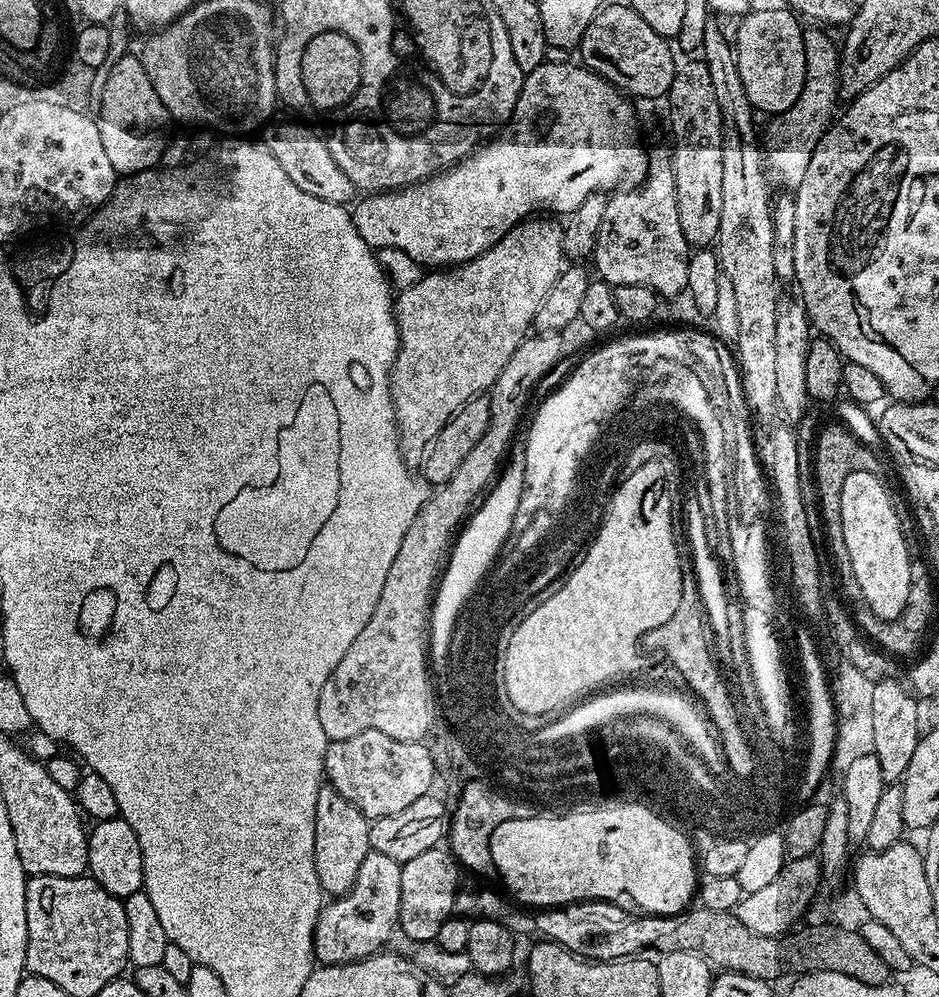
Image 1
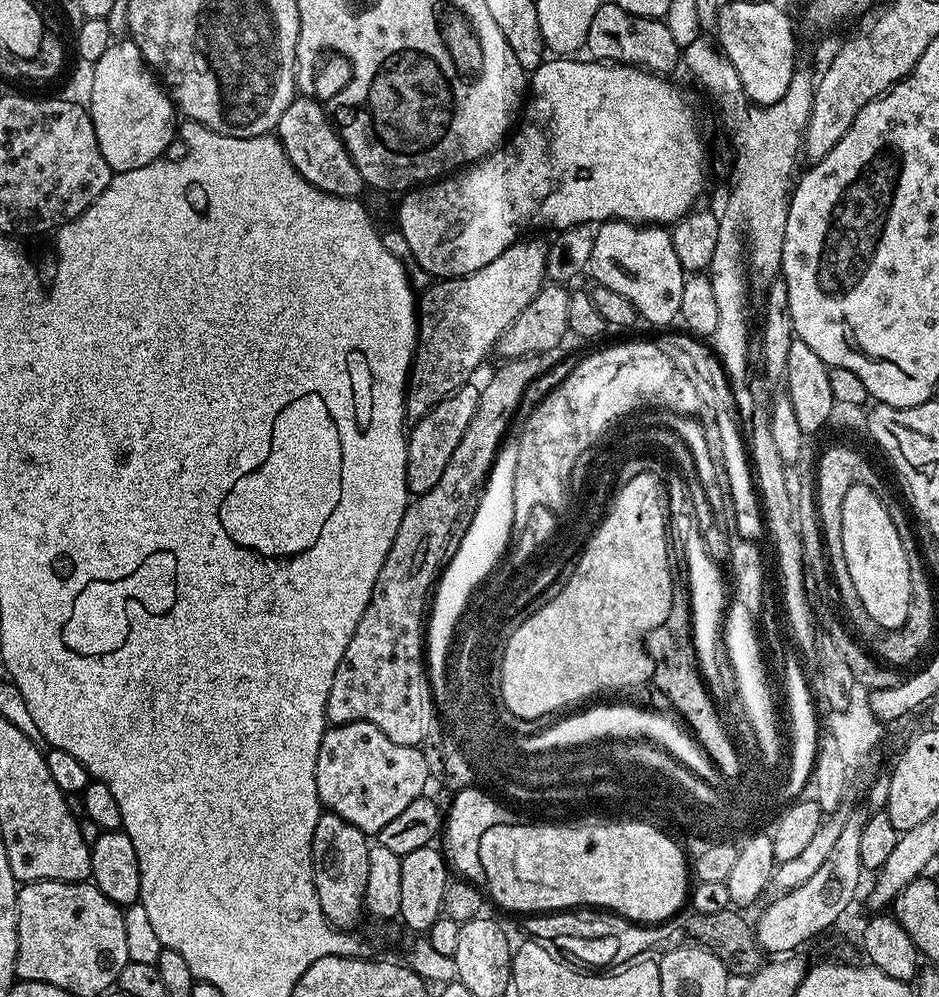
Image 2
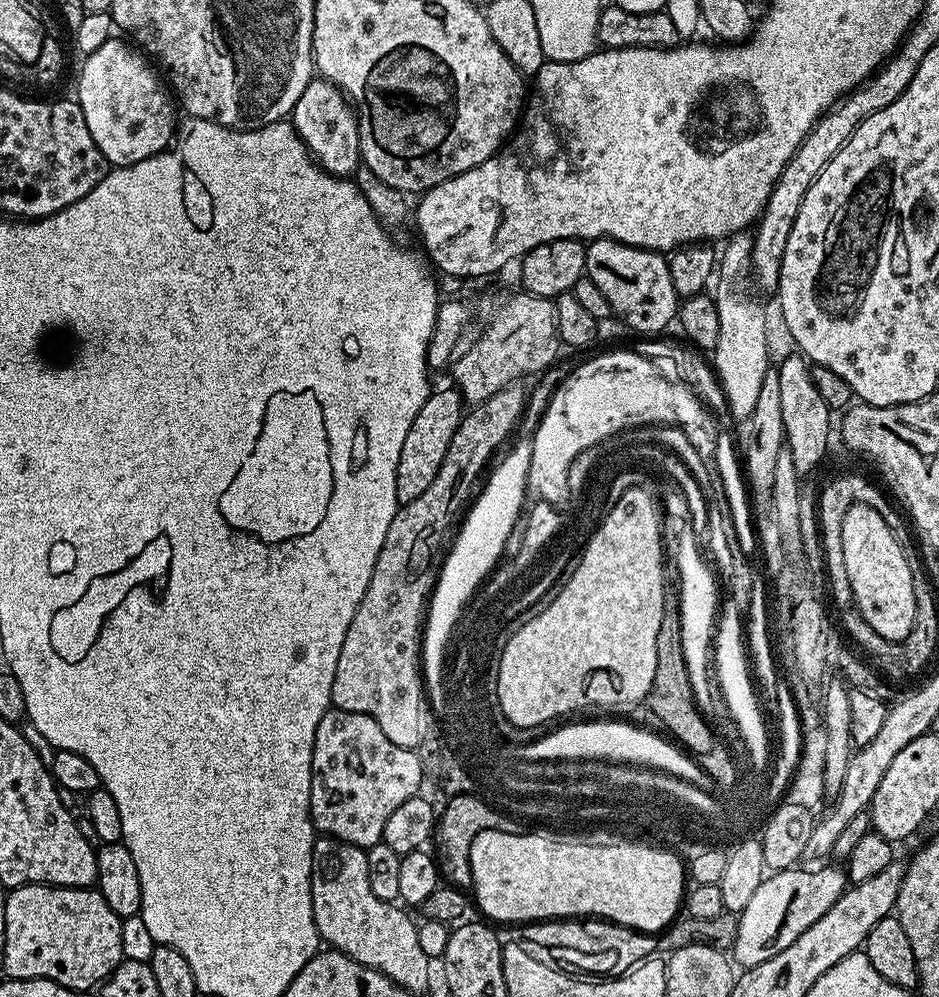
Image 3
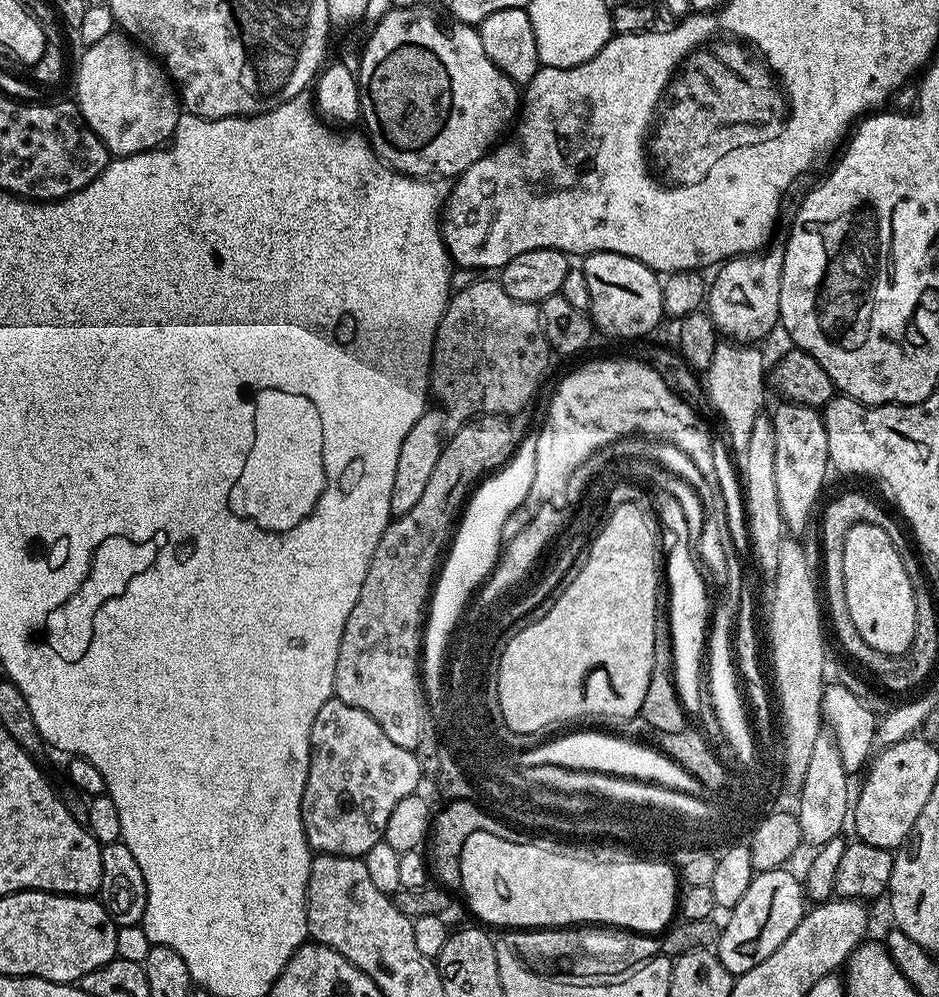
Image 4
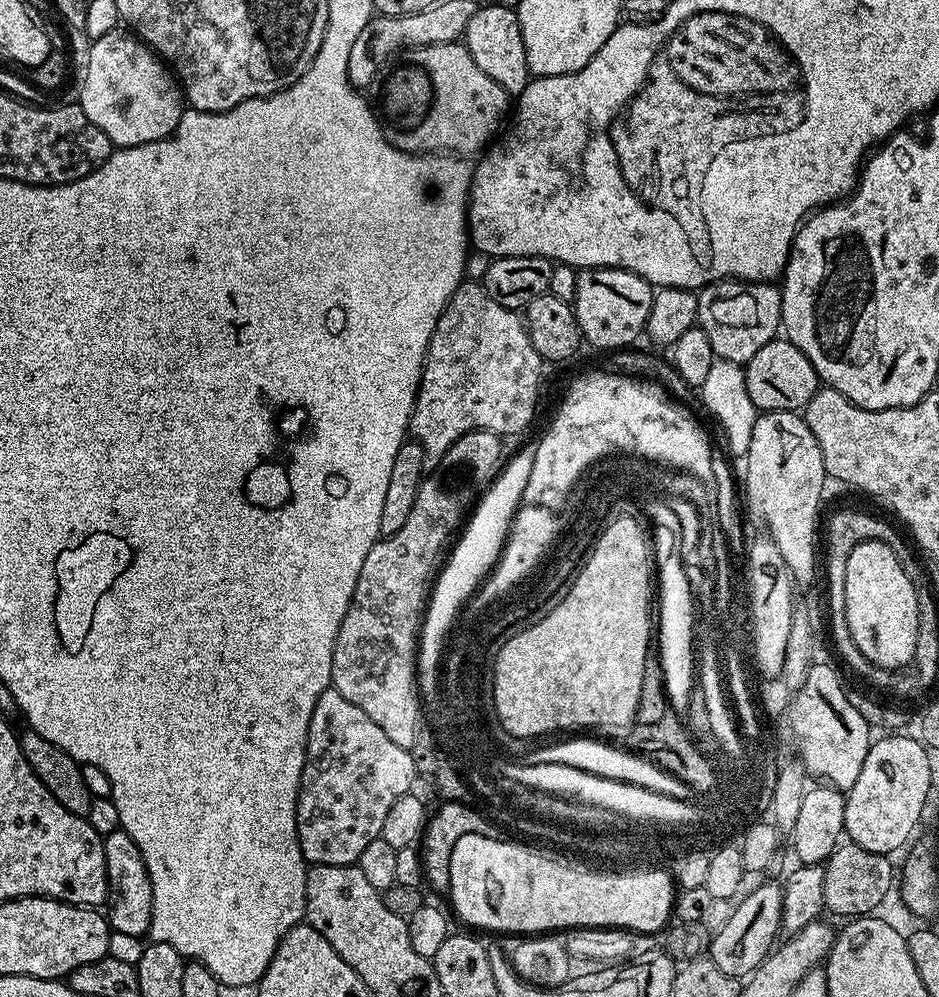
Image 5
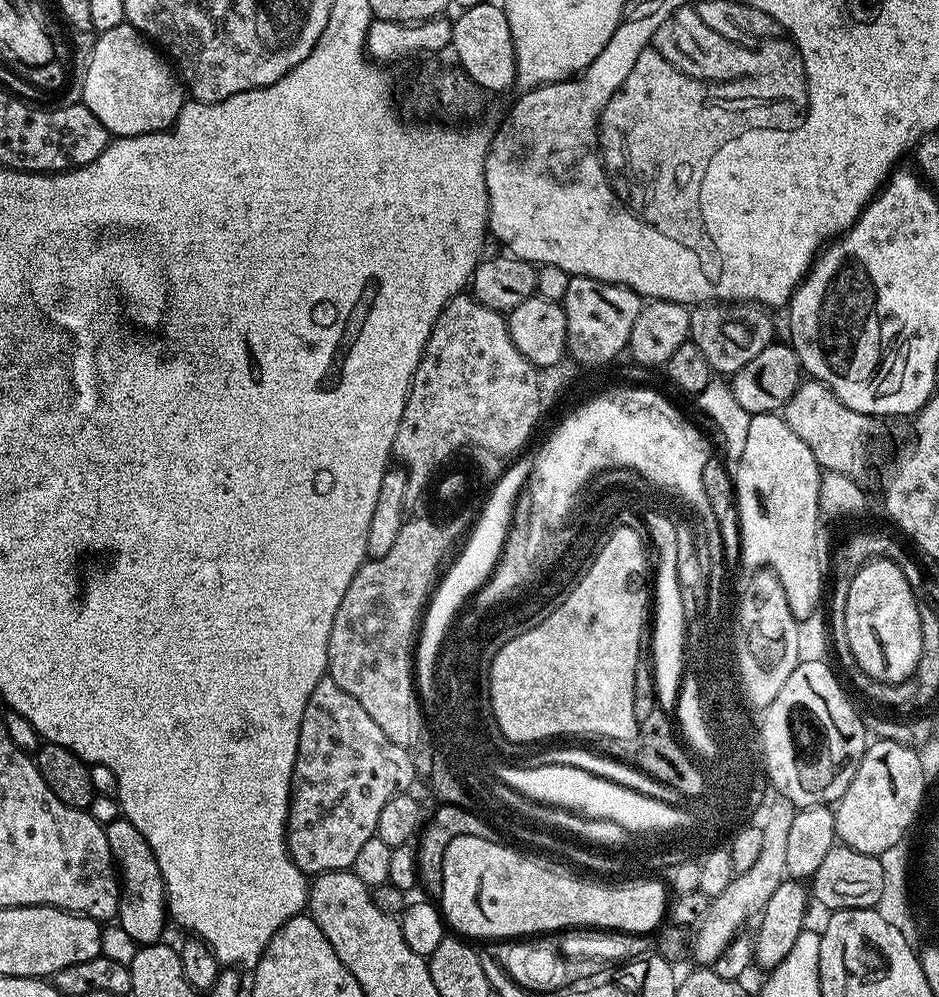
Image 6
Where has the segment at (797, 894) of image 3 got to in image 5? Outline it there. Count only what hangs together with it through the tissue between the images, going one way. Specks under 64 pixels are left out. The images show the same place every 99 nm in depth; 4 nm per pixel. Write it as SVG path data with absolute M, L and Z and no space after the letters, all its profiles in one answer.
M779 883L762 884L756 887L748 896L743 895L740 903L723 924L722 928L715 931L709 944L708 958L712 960L722 974L727 974L736 979L743 979L751 975L751 972L760 965L775 945L776 936L780 934L781 914L784 909L783 889Z

